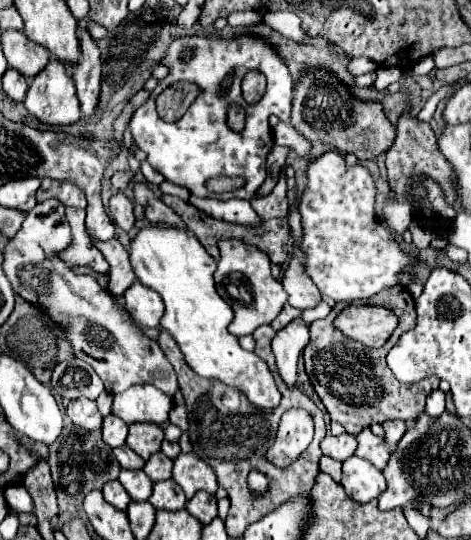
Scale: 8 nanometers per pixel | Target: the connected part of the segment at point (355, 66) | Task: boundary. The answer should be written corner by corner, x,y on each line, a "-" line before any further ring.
352,59
352,61
348,63
348,69
350,69
350,73
354,73
354,75
362,75
362,73
368,73
368,71
376,69
376,65
374,65
370,59

